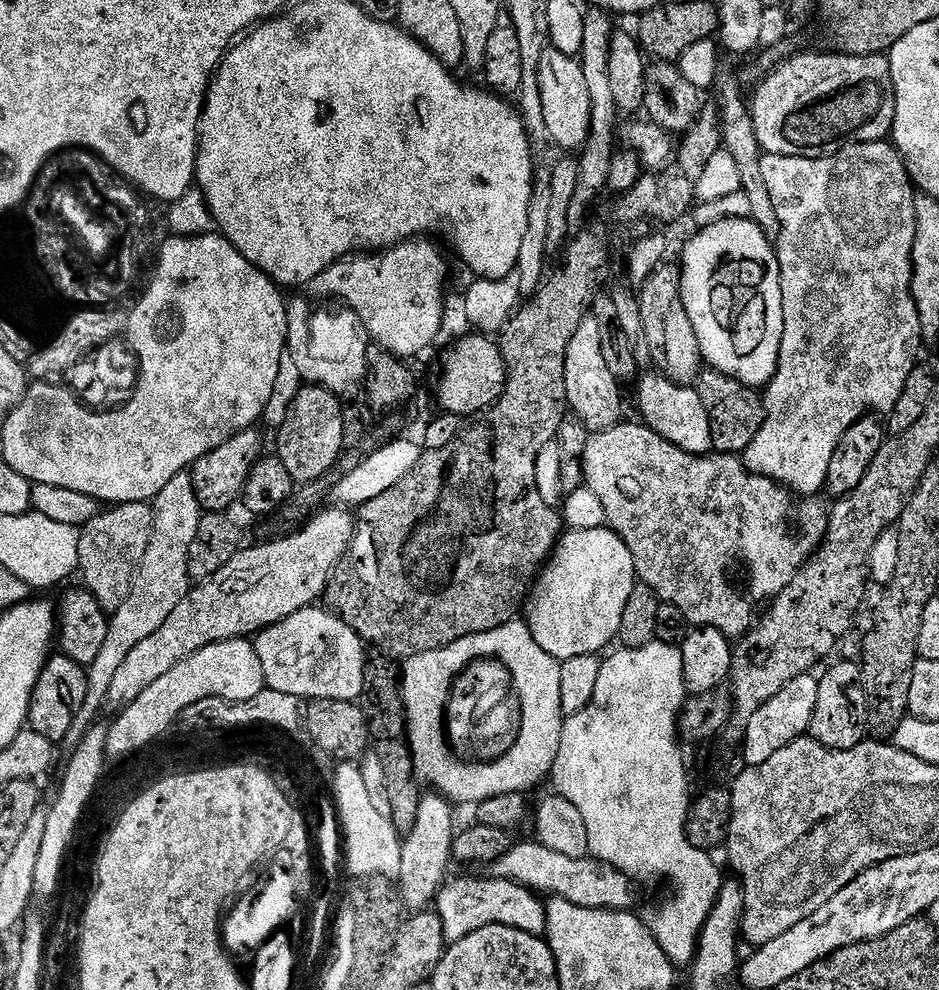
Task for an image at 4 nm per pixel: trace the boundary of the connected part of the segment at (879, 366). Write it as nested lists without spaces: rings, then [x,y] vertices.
[[[879,140],[865,144],[848,144],[830,156],[806,158],[805,156],[770,156],[761,155],[762,175],[766,187],[770,189],[770,198],[774,202],[774,210],[778,213],[781,233],[788,235],[788,252],[777,251],[780,263],[780,285],[782,286],[782,346],[776,373],[763,389],[764,421],[762,430],[758,430],[758,438],[750,442],[750,446],[742,453],[744,465],[759,476],[765,476],[783,484],[789,492],[801,497],[814,496],[825,491],[826,470],[830,470],[830,458],[834,458],[834,450],[838,450],[838,442],[854,422],[873,412],[889,414],[906,387],[910,372],[918,365],[916,355],[920,352],[922,337],[920,335],[920,318],[918,306],[912,297],[912,251],[916,237],[916,198],[917,189],[908,177],[908,168],[896,145]]]

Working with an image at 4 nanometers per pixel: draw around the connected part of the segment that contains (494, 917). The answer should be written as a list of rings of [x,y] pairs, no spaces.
[[[472,876],[469,880],[449,879],[441,888],[434,901],[434,911],[442,918],[445,941],[455,942],[482,930],[482,926],[501,924],[526,930],[526,934],[544,936],[548,931],[548,909],[545,901],[531,888],[515,884],[513,880],[487,878],[479,880]]]

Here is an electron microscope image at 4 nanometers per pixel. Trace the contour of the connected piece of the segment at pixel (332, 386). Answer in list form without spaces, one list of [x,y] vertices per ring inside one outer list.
[[[304,300],[291,301],[288,304],[288,347],[286,352],[290,360],[296,363],[296,372],[304,379],[305,385],[316,384],[319,388],[330,390],[335,396],[347,398],[365,387],[370,337],[362,318],[358,318],[358,314],[354,314],[346,306],[320,307],[324,308],[315,312]]]

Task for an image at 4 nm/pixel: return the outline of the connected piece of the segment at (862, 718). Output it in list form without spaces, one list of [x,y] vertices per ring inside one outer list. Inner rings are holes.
[[[844,660],[833,668],[828,668],[819,677],[818,702],[814,706],[814,718],[808,732],[823,748],[850,750],[863,744],[868,736],[868,695],[864,689],[862,668],[859,663]]]

